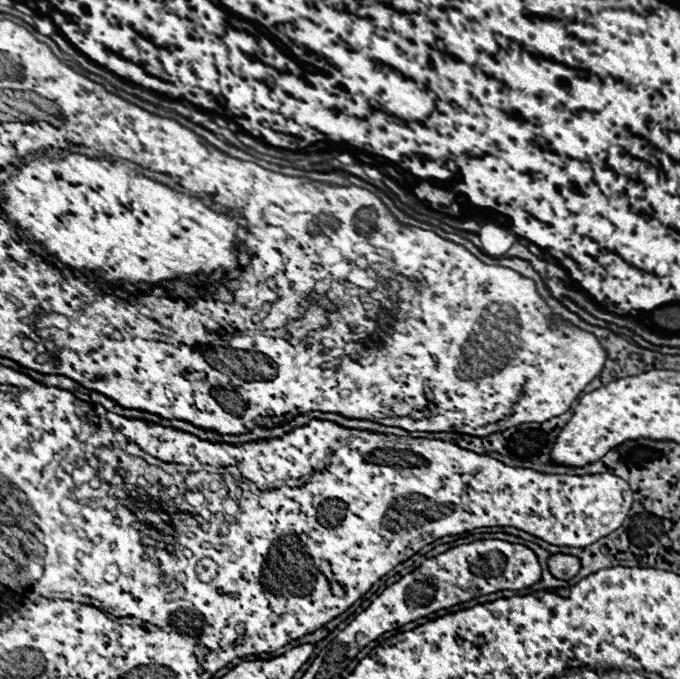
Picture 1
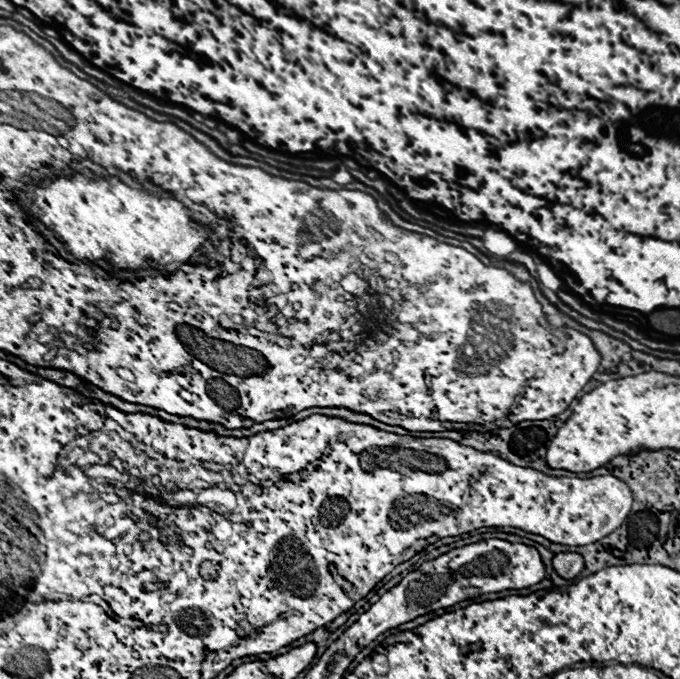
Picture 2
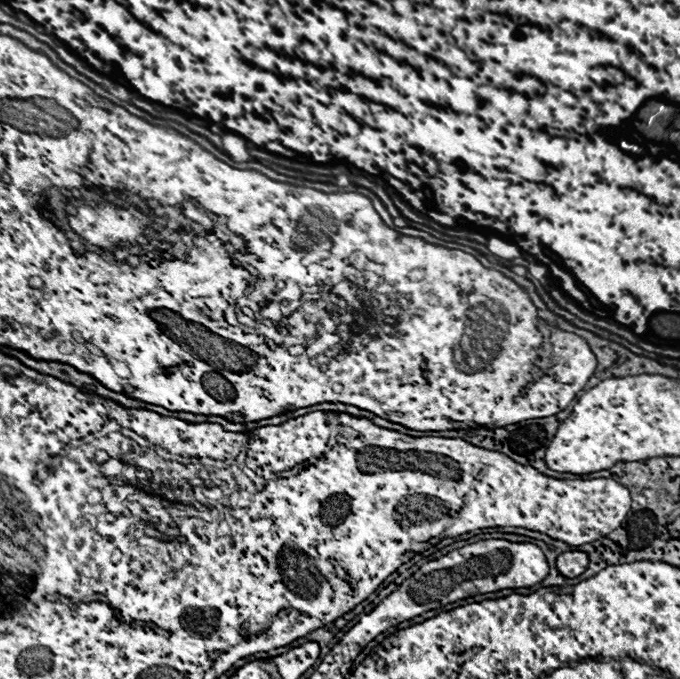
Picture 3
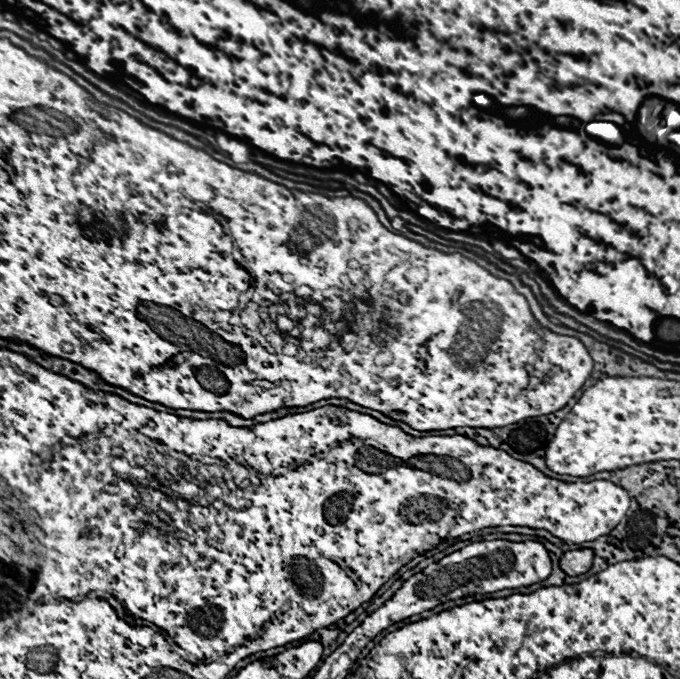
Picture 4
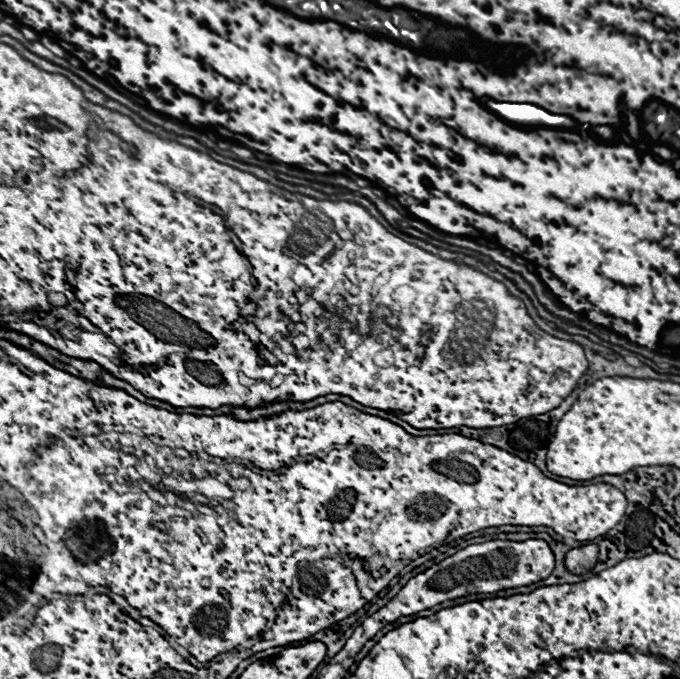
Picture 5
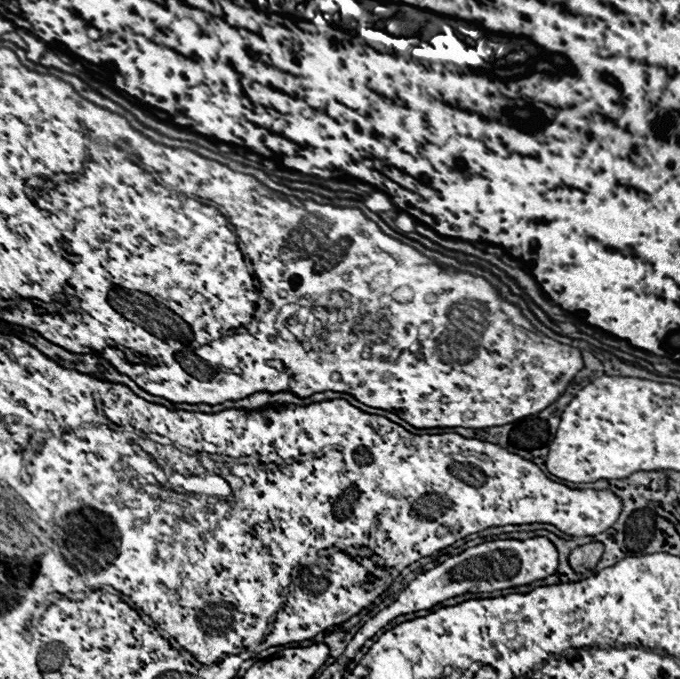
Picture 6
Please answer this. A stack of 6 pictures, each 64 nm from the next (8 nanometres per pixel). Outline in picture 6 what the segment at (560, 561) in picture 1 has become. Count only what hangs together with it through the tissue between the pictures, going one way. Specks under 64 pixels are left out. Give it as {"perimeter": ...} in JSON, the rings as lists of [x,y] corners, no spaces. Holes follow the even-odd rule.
{"perimeter":[[[592,542],[592,544],[578,546],[570,554],[570,566],[578,574],[588,572],[588,570],[594,570],[596,564],[600,562],[600,556],[602,554],[604,554],[604,544],[602,542]]]}

